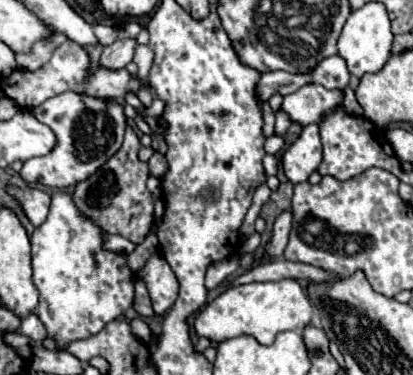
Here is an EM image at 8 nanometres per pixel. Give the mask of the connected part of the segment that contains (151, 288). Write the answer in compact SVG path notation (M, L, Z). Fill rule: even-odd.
M152 254L144 268L138 272L138 278L146 282L154 314L166 314L178 296L178 280L166 258Z

